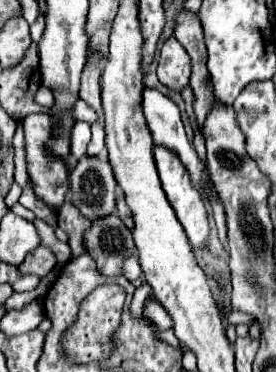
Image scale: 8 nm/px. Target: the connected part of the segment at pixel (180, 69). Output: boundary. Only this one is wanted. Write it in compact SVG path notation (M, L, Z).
M173 36L167 38L161 48L161 58L157 66L157 76L161 84L165 84L169 90L179 92L189 84L189 74L191 74L191 62L181 42Z

